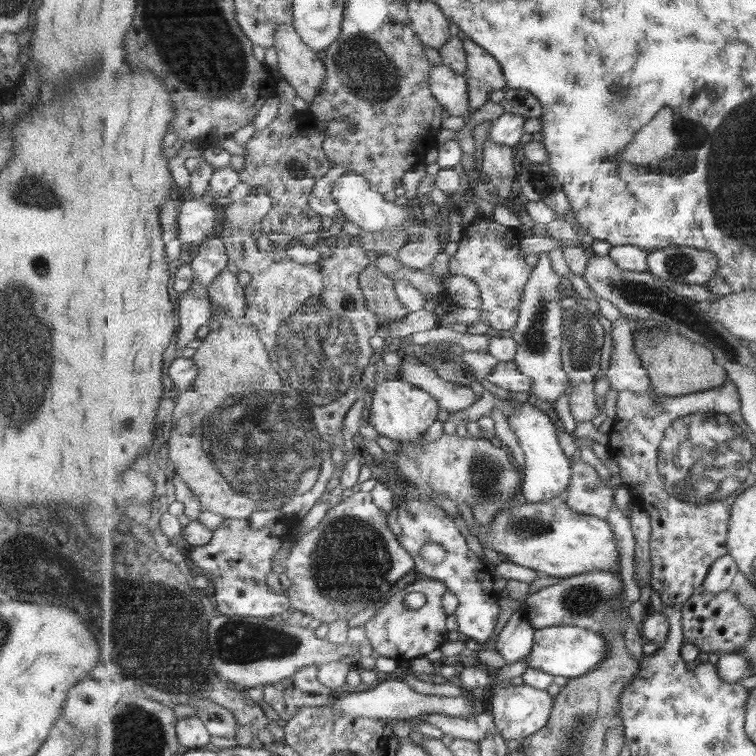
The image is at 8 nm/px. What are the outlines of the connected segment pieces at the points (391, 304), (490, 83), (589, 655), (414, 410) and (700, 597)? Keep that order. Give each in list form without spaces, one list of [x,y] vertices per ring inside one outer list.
[[[374,262],[366,268],[359,279],[368,306],[380,316],[382,323],[389,319],[404,319],[411,313],[397,295],[396,282],[375,266]]]
[[[464,38],[464,46],[468,56],[468,67],[464,76],[468,82],[470,114],[483,109],[495,90],[505,91],[507,81],[499,61],[491,56],[473,39]]]
[[[551,626],[545,630],[536,630],[535,646],[527,656],[529,667],[538,668],[553,676],[566,679],[579,678],[591,672],[600,662],[607,658],[607,641],[600,633],[579,628],[579,626]]]
[[[389,380],[374,389],[368,421],[378,434],[395,442],[416,442],[437,422],[439,403],[431,394],[404,380]]]
[[[703,589],[695,593],[683,604],[683,629],[684,637],[703,653],[716,653],[725,655],[742,653],[743,646],[749,643],[755,631],[755,614],[732,589],[712,593]]]

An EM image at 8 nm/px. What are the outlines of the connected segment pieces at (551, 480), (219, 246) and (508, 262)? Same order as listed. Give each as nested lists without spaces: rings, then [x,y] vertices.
[[[514,400],[509,402],[515,411],[510,415],[508,424],[525,454],[521,500],[527,500],[529,503],[549,502],[551,498],[566,494],[574,478],[574,459],[563,450],[552,412],[536,408],[527,402],[517,403]]]
[[[213,236],[206,240],[199,247],[199,253],[193,258],[190,265],[195,271],[196,279],[209,288],[213,284],[213,280],[227,270],[227,262],[229,255],[225,241],[221,236]]]
[[[490,217],[479,218],[475,224],[470,223],[468,227],[463,228],[459,249],[450,257],[450,274],[473,279],[481,290],[482,303],[478,308],[479,320],[498,331],[509,330],[512,332],[518,325],[523,294],[525,294],[526,286],[534,272],[534,268],[531,268],[525,260],[527,252],[522,249],[520,242],[521,235],[517,229],[497,224]]]

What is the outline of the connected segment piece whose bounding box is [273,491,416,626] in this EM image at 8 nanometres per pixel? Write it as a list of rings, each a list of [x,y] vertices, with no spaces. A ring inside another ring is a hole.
[[[357,491],[349,497],[344,497],[337,506],[329,509],[325,518],[315,528],[308,530],[298,539],[295,537],[287,541],[292,543],[291,551],[288,555],[283,555],[283,550],[279,549],[273,555],[273,560],[274,564],[284,566],[284,572],[291,580],[291,587],[286,592],[290,596],[292,610],[312,615],[327,626],[339,620],[349,621],[365,609],[378,609],[379,604],[371,602],[385,603],[385,600],[389,600],[393,586],[416,568],[410,551],[399,542],[390,527],[388,512],[373,502],[369,491]]]

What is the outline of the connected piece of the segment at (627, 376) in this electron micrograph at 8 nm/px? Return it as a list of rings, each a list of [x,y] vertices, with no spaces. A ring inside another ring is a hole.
[[[627,317],[613,322],[611,336],[614,349],[605,376],[618,392],[632,390],[637,394],[647,394],[655,391],[654,382],[636,353],[634,331],[633,323]]]

